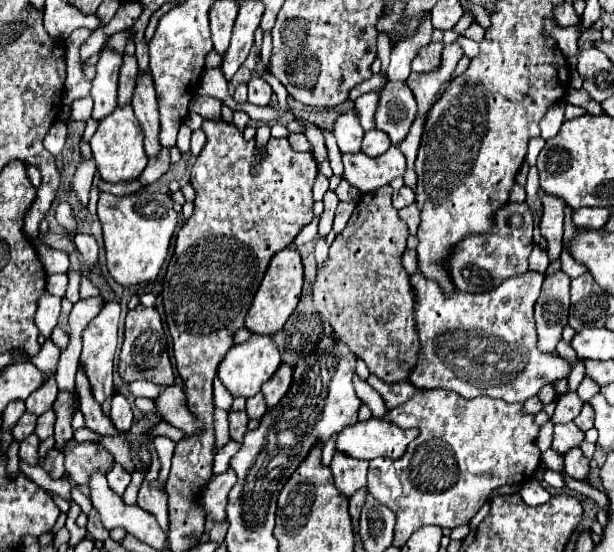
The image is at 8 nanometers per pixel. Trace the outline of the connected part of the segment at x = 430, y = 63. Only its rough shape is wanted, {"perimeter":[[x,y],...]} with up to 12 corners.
{"perimeter":[[442,42],[422,48],[412,62],[412,72],[438,68]]}

